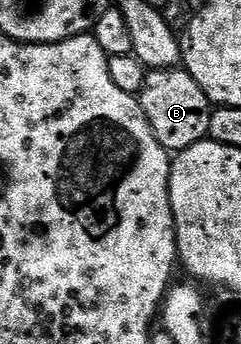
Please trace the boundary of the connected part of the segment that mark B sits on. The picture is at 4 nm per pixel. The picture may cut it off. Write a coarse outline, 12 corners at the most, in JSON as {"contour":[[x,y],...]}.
{"contour":[[182,67],[148,71],[137,99],[157,142],[208,139],[213,105]]}

